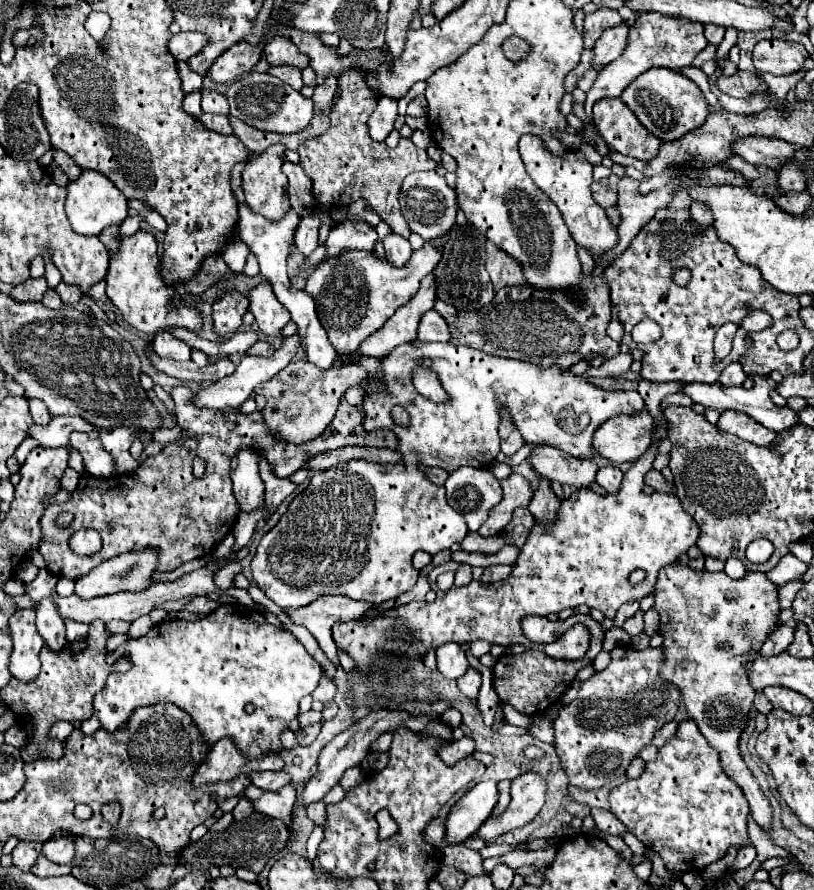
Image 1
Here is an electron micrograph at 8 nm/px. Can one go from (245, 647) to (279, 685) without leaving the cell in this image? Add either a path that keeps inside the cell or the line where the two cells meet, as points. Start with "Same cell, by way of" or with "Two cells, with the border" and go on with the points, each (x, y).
Same cell, by way of (266, 664)

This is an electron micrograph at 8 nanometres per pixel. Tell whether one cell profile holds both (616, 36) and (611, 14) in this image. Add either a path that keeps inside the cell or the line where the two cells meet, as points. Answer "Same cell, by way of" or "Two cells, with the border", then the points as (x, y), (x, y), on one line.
Two cells, with the border (594, 49), (595, 43), (599, 40), (599, 37), (601, 37), (605, 29), (620, 25), (620, 22), (624, 21)

